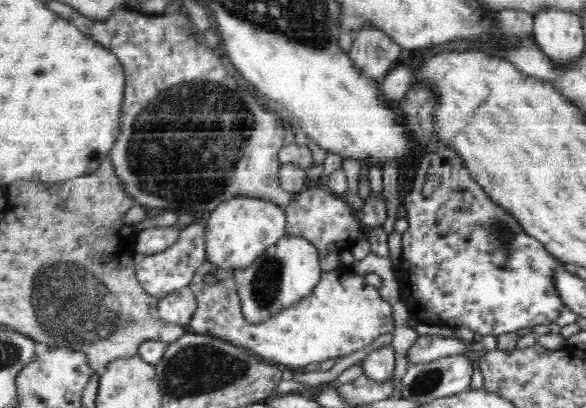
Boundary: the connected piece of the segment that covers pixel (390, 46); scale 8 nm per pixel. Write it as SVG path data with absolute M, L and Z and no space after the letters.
M364 25L358 33L349 51L350 61L362 76L380 81L390 72L403 48L375 27Z

